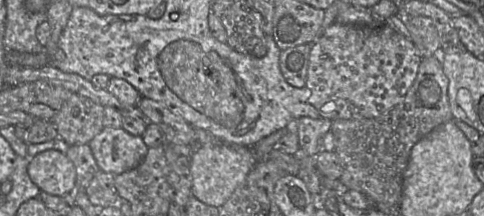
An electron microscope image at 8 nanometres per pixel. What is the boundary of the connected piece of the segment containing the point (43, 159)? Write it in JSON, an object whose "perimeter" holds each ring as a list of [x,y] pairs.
{"perimeter":[[[46,150],[29,160],[28,174],[38,188],[56,196],[73,196],[77,189],[76,169],[63,152]]]}

